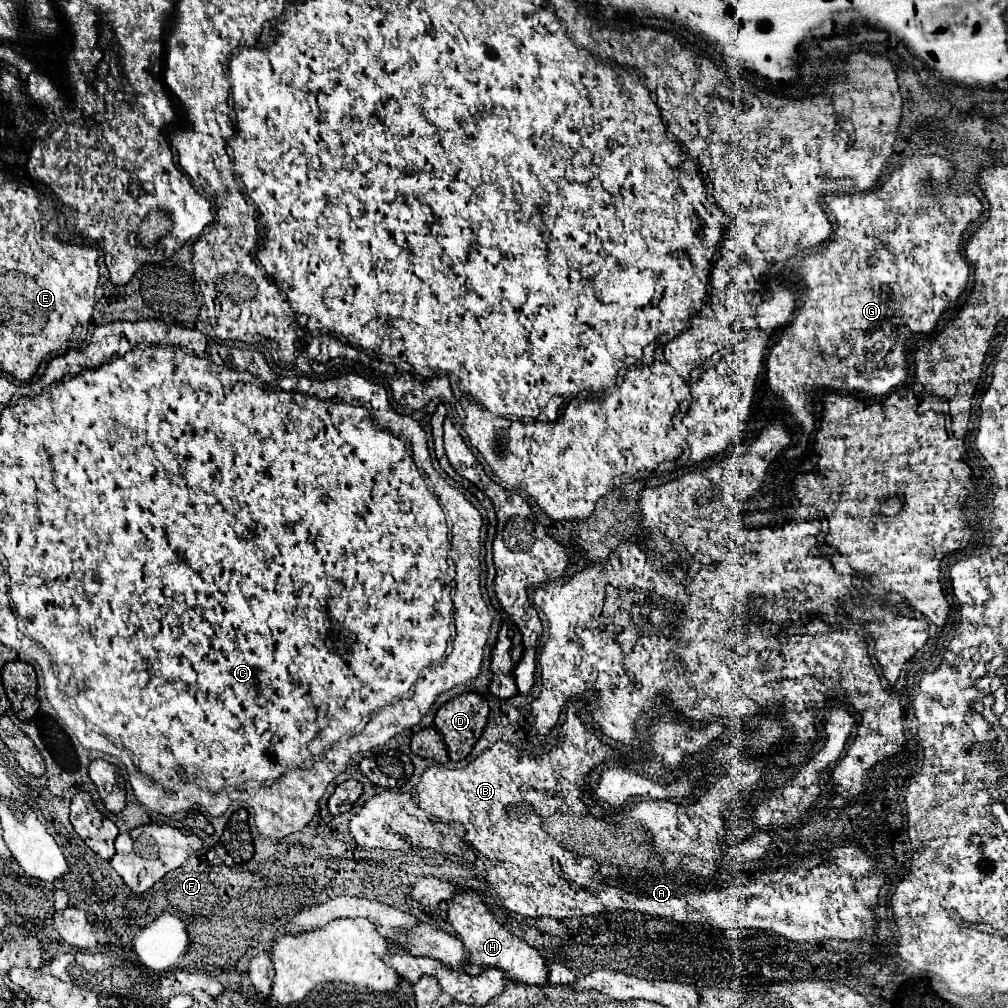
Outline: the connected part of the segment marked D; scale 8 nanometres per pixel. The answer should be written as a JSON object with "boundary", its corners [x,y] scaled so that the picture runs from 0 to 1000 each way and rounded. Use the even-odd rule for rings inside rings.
{"boundary":[[[454,690],[442,696],[431,710],[431,722],[440,732],[448,756],[460,754],[476,732],[484,712],[480,690]]]}

